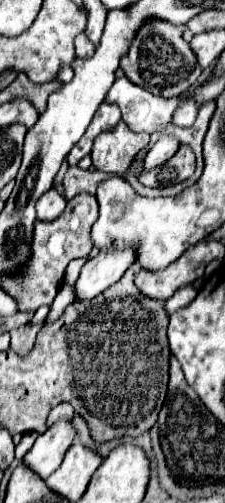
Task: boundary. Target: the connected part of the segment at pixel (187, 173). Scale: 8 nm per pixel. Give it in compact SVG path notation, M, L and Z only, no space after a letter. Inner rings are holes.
M182 144L178 152L170 160L166 160L166 164L160 164L158 168L142 174L138 180L150 188L166 188L188 180L192 174L194 174L194 154L188 146Z

